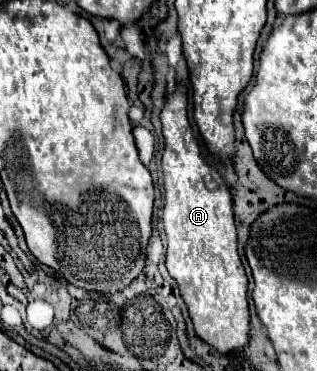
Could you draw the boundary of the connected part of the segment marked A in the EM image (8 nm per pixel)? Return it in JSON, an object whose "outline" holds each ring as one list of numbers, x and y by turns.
{"outline":[[176,85,174,93,166,97,166,105,160,115,164,133,162,173,166,205,162,221,168,239,166,269,180,287,180,295,188,307,196,335,218,353,226,355,232,351,242,351,248,345,248,277,236,247,230,191,216,167,210,167,202,157,200,145,186,115,186,105,186,89]]}

